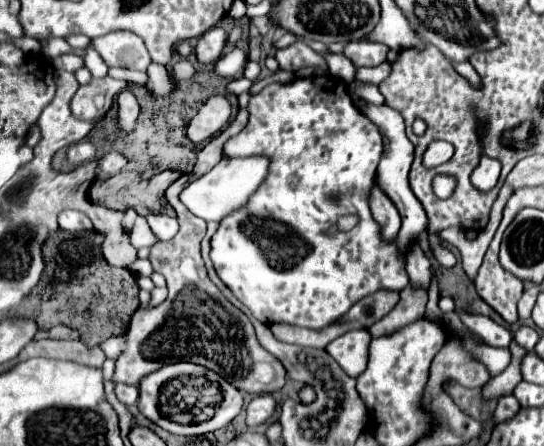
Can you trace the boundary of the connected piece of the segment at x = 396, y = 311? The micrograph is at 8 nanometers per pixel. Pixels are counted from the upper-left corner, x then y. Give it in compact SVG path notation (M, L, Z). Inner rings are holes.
M405 287L401 293L401 299L399 303L393 307L393 311L383 317L381 321L377 321L369 331L373 337L381 337L381 335L391 335L395 331L399 331L401 327L417 321L423 317L423 311L425 311L425 303L427 303L427 295L419 289L413 291L411 287Z

